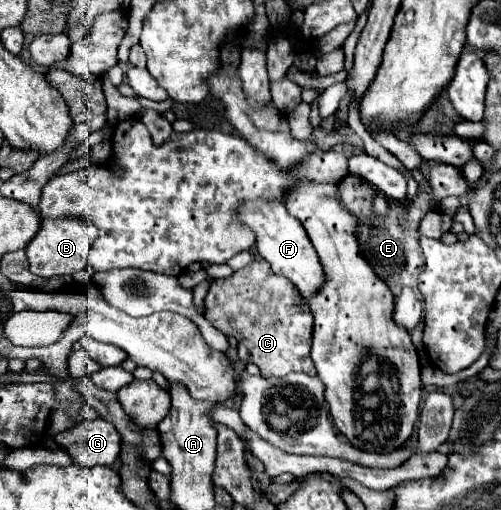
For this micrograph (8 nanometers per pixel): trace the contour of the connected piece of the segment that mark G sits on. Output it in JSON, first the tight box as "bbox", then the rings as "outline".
{"bbox":[54,417,122,469],"outline":[[[100,417],[94,421],[78,423],[76,427],[58,433],[54,441],[62,449],[66,449],[74,465],[80,465],[84,469],[96,465],[114,467],[122,445],[122,437],[116,427]]]}

